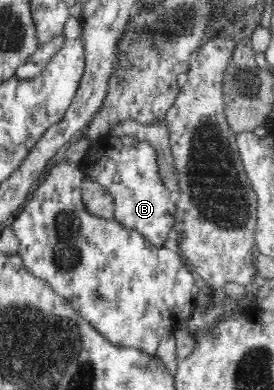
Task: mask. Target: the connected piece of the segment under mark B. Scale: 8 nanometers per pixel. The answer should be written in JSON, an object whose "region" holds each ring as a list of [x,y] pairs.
{"region":[[[106,136],[94,142],[79,166],[84,176],[97,182],[110,193],[117,223],[139,232],[156,248],[170,245],[170,230],[175,225],[177,203],[172,200],[171,192],[162,183],[157,153],[148,142],[134,136]]]}

